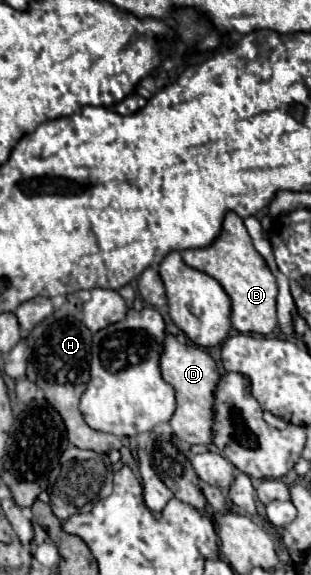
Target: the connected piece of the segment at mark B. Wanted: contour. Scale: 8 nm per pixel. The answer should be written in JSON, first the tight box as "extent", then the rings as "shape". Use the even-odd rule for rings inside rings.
{"extent":[181,213,277,335],"shape":[[[227,213],[223,221],[221,235],[211,243],[209,247],[203,249],[187,249],[181,253],[183,261],[213,279],[217,279],[227,295],[231,297],[231,323],[239,333],[259,333],[259,335],[269,335],[277,327],[277,281],[273,273],[267,269],[267,263],[259,253],[255,251],[251,237],[243,225],[243,219],[235,213]]]}

